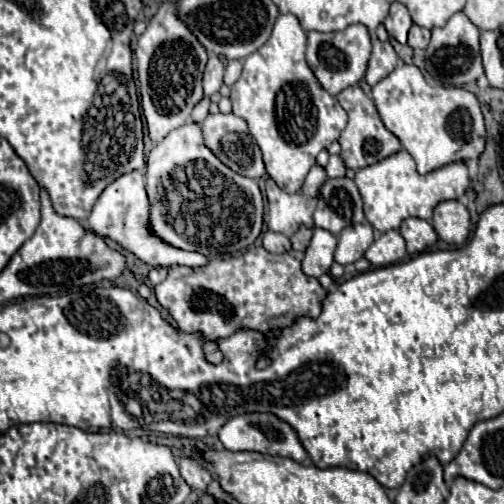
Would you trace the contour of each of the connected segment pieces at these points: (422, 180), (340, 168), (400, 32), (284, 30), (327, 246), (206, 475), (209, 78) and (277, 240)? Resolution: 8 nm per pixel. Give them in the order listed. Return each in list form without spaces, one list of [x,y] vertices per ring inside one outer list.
[[[400,150],[398,154],[388,156],[372,166],[356,170],[354,182],[364,200],[366,220],[382,234],[388,230],[400,228],[400,222],[404,222],[404,218],[416,216],[416,218],[430,220],[432,210],[440,202],[458,200],[470,186],[466,164],[448,164],[444,168],[438,168],[422,176],[416,172],[416,162],[406,150]]]
[[[330,156],[328,164],[326,164],[326,174],[328,174],[328,178],[342,178],[344,172],[346,172],[346,168],[344,168],[342,158],[340,158],[340,156]]]
[[[394,2],[394,4],[390,6],[390,12],[388,12],[386,20],[384,20],[384,26],[386,26],[388,34],[390,34],[396,42],[406,44],[406,36],[408,36],[408,30],[410,30],[412,24],[414,24],[414,22],[412,22],[412,18],[410,18],[406,6],[400,4],[400,2]]]
[[[280,14],[270,40],[244,60],[242,76],[230,86],[234,114],[248,122],[250,134],[258,142],[266,172],[288,194],[304,184],[308,170],[316,164],[320,150],[340,138],[348,114],[332,94],[328,94],[306,64],[306,32],[294,14]]]
[[[314,228],[314,236],[310,246],[304,252],[302,270],[308,276],[318,278],[320,274],[326,274],[334,262],[334,250],[336,250],[336,236],[328,230]]]
[[[182,458],[180,474],[188,482],[188,486],[192,486],[192,490],[198,494],[198,498],[206,494],[206,486],[212,482],[212,474],[206,466],[198,462],[198,458]]]
[[[210,54],[204,70],[204,94],[212,96],[214,92],[218,92],[222,86],[222,76],[224,76],[224,64],[216,54]]]
[[[270,230],[264,234],[262,244],[264,244],[264,248],[266,248],[268,252],[272,252],[272,254],[282,254],[282,252],[286,252],[286,250],[290,248],[290,240],[288,240],[284,234],[270,232]]]

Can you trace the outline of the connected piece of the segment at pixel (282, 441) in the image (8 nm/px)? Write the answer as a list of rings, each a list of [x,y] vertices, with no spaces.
[[[242,414],[242,416],[236,416],[222,426],[218,436],[220,436],[220,442],[224,444],[224,448],[232,450],[232,452],[240,452],[240,450],[262,452],[262,454],[270,454],[270,456],[292,458],[296,462],[304,462],[308,458],[308,454],[306,454],[304,446],[300,444],[296,432],[286,422],[276,418],[274,414]]]

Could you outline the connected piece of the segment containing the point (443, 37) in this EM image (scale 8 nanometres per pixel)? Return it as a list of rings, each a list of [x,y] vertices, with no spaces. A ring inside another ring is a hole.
[[[456,12],[444,28],[432,30],[432,40],[430,40],[430,46],[426,48],[428,74],[434,80],[442,82],[444,86],[460,86],[460,84],[478,80],[484,74],[478,38],[480,38],[480,30],[468,20],[468,16],[464,12]]]

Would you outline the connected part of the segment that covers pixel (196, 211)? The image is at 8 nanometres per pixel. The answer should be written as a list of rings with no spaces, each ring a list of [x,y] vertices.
[[[188,120],[184,126],[172,130],[162,142],[158,142],[148,154],[146,192],[150,200],[150,230],[162,242],[180,248],[194,250],[208,258],[222,254],[236,254],[246,250],[260,234],[264,223],[264,202],[258,182],[244,178],[234,170],[228,170],[208,146],[204,146],[202,124]]]

